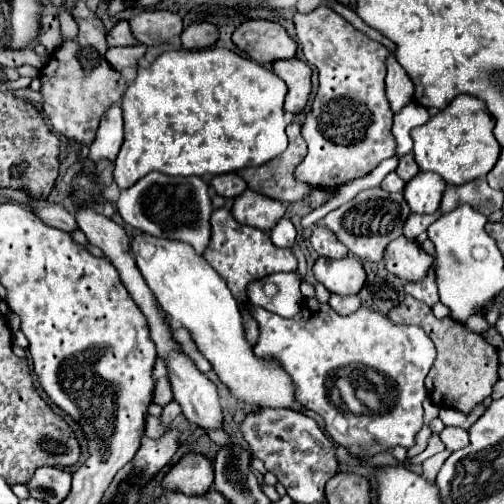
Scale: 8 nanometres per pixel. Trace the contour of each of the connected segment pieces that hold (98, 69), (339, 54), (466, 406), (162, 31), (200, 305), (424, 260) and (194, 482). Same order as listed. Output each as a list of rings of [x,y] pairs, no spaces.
[[[77,2],[73,10],[73,18],[79,24],[79,36],[75,40],[63,42],[51,56],[49,64],[41,70],[41,94],[43,94],[43,114],[47,116],[49,124],[55,132],[67,136],[69,140],[89,146],[95,138],[99,120],[103,112],[119,104],[121,94],[127,88],[125,78],[109,66],[105,60],[107,52],[107,30],[101,18],[91,12],[85,2]]]
[[[319,6],[309,14],[297,12],[293,22],[305,60],[319,70],[319,90],[315,94],[311,112],[307,114],[305,124],[301,128],[309,152],[303,158],[303,162],[297,166],[295,178],[311,186],[337,188],[353,178],[365,176],[381,160],[395,156],[395,138],[391,134],[393,110],[389,106],[389,100],[385,98],[385,72],[387,72],[385,58],[389,52],[383,44],[361,34],[357,28],[353,28],[353,24],[349,24],[343,16],[339,16],[327,6]]]
[[[405,296],[401,304],[389,310],[387,318],[395,324],[415,324],[421,326],[427,336],[433,340],[437,348],[437,358],[425,378],[425,388],[429,398],[439,408],[455,408],[463,414],[469,414],[477,404],[481,404],[487,396],[491,396],[493,384],[499,380],[497,376],[497,350],[487,344],[479,334],[469,332],[463,324],[453,322],[451,318],[437,320],[429,306],[417,302],[413,296]]]
[[[145,10],[129,20],[135,38],[145,46],[157,46],[183,32],[181,16],[169,10]]]
[[[137,234],[131,250],[137,268],[161,310],[189,330],[197,350],[209,360],[213,372],[237,400],[255,408],[287,408],[303,412],[303,406],[295,398],[295,382],[289,380],[285,368],[279,362],[273,362],[273,358],[257,358],[253,354],[253,346],[245,338],[237,300],[225,280],[205,262],[203,256],[197,256],[185,242],[153,238],[149,234]]]
[[[405,236],[389,242],[383,260],[391,274],[407,282],[421,280],[433,266],[433,258],[419,246],[419,242],[409,240]]]
[[[197,452],[185,454],[163,478],[163,490],[183,492],[187,496],[201,496],[213,484],[213,466],[211,462]]]

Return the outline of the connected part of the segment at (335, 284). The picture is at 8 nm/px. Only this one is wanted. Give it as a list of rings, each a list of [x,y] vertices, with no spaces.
[[[347,256],[341,260],[319,258],[313,264],[313,272],[317,282],[321,282],[329,292],[339,296],[357,294],[367,278],[363,264],[353,256]]]

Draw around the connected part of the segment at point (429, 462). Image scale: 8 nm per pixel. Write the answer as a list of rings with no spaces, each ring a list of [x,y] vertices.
[[[443,450],[443,452],[431,456],[431,458],[427,458],[427,460],[423,462],[423,476],[425,476],[429,482],[435,482],[435,476],[437,476],[439,468],[443,466],[443,462],[445,462],[445,458],[447,458],[449,454],[451,454],[451,452]]]

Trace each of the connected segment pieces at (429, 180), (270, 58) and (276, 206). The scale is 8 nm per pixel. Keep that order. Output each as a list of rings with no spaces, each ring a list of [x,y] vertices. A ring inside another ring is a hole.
[[[421,172],[417,174],[417,178],[411,178],[403,190],[411,212],[433,214],[441,204],[445,186],[447,184],[443,182],[443,178],[435,172]]]
[[[249,20],[241,24],[233,32],[233,42],[237,44],[239,50],[243,50],[251,60],[259,64],[271,64],[275,60],[293,58],[297,50],[297,44],[289,38],[285,28],[277,22],[267,22],[267,20]],[[249,30],[255,30],[259,34],[259,44],[255,42],[251,46],[249,42],[245,42],[243,34]]]
[[[245,190],[231,208],[233,218],[239,224],[255,226],[259,230],[271,230],[285,214],[285,206],[273,198],[265,198],[253,190]]]

